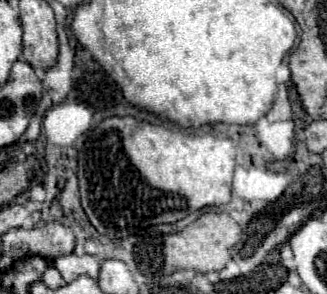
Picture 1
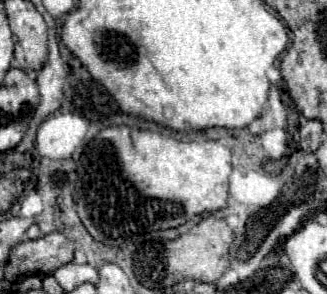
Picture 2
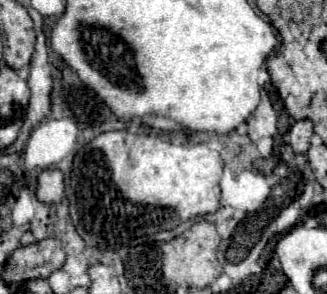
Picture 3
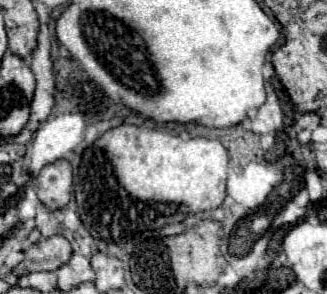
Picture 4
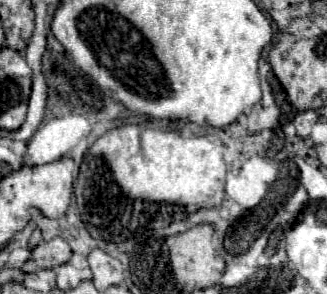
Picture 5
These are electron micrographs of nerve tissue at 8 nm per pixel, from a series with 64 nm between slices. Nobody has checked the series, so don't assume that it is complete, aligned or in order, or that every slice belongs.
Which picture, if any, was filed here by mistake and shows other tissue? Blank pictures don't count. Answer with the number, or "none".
none

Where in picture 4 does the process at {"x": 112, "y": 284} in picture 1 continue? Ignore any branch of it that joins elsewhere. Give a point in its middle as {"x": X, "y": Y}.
{"x": 110, "y": 272}

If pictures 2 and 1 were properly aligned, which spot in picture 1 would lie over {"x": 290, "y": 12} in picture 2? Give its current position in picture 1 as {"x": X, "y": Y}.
{"x": 297, "y": 8}

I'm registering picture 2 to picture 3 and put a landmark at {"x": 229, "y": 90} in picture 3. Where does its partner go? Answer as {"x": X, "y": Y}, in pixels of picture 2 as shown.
{"x": 237, "y": 86}

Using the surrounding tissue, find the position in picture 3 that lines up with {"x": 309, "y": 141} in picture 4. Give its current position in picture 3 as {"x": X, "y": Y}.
{"x": 302, "y": 145}

